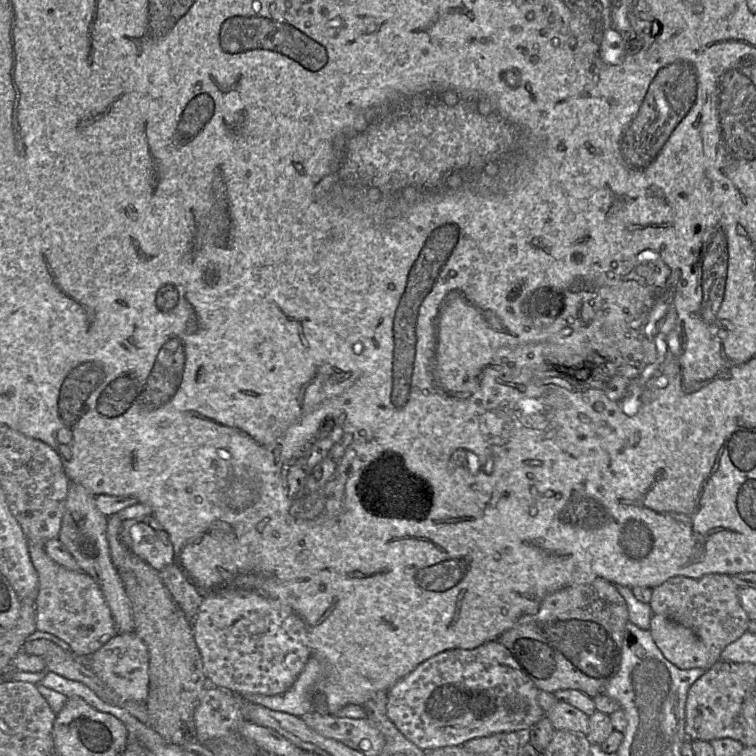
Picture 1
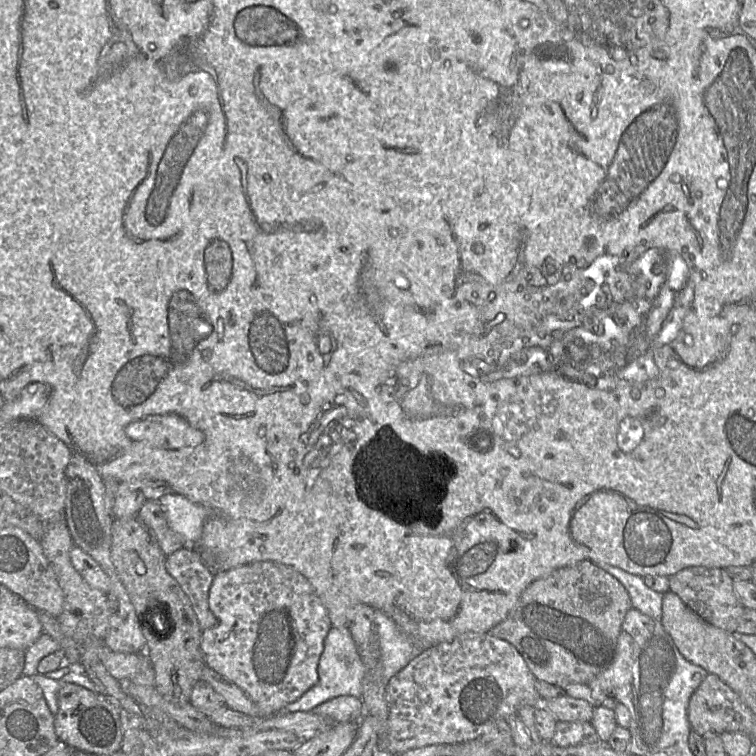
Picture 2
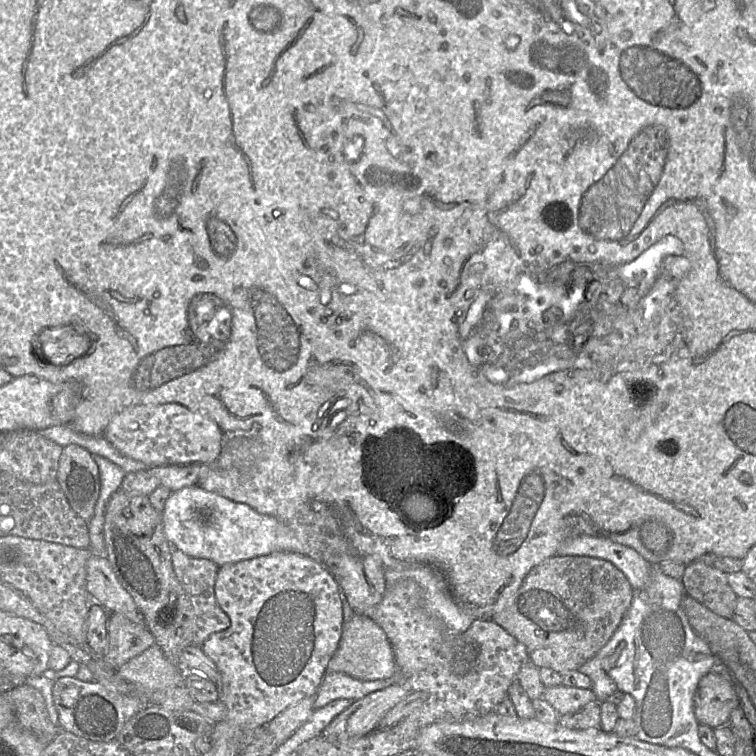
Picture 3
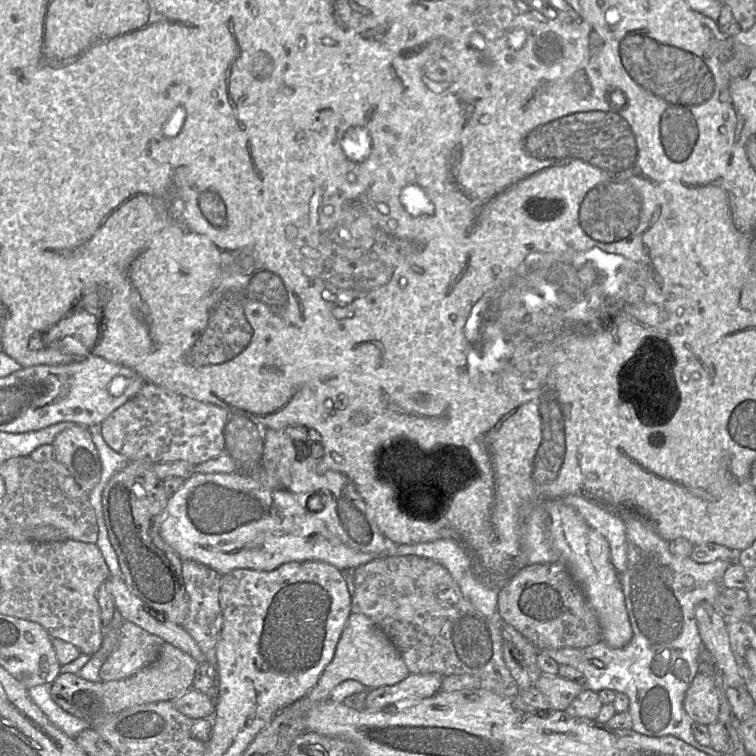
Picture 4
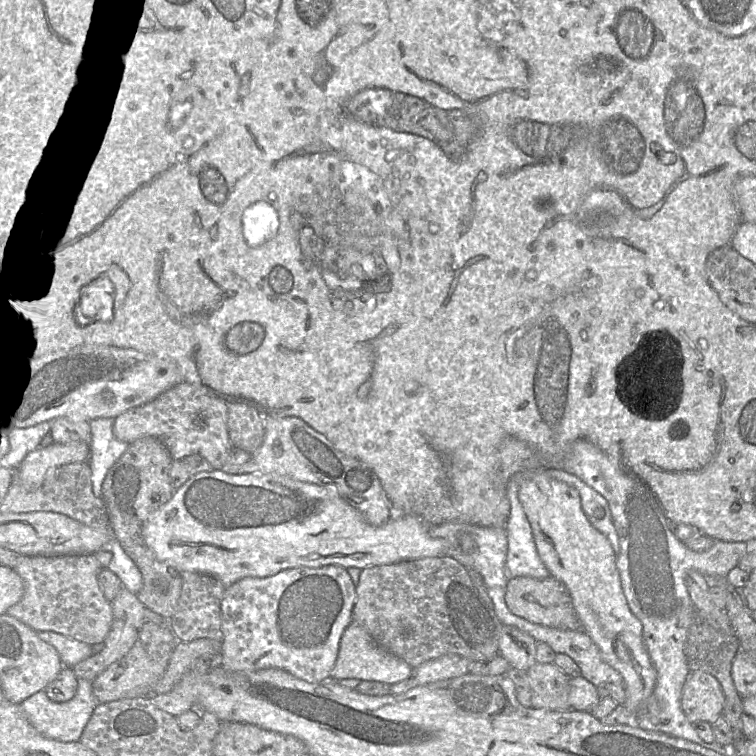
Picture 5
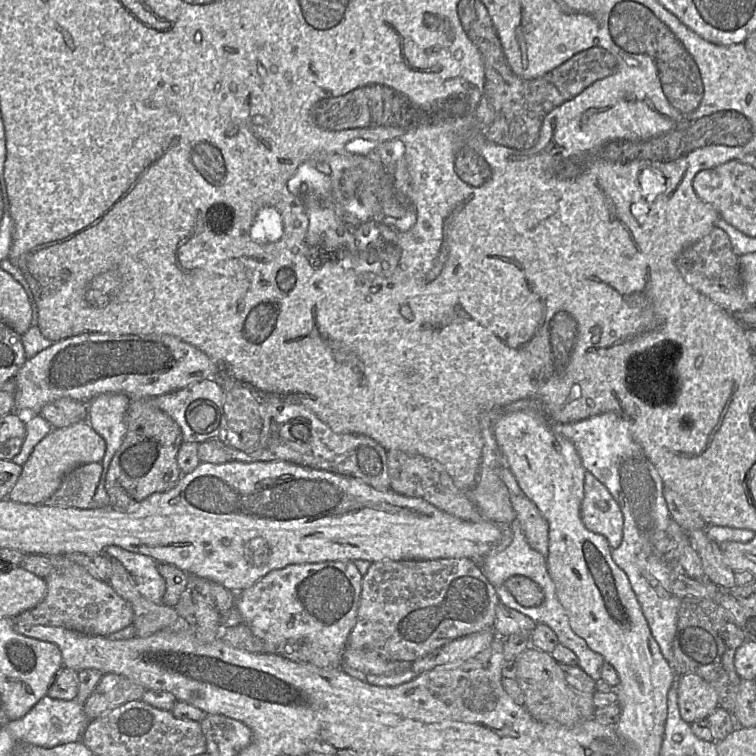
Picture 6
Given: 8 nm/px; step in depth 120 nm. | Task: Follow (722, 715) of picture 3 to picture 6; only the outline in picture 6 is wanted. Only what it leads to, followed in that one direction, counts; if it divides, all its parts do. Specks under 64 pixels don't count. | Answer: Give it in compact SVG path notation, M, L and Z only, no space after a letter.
M696 674L680 676L677 695L680 715L689 724L707 719L719 706L716 689Z

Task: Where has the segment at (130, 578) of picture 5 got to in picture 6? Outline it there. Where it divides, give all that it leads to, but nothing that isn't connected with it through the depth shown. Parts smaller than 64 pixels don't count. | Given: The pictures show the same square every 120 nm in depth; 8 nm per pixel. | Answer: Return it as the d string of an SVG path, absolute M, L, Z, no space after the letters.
M116 545L105 548L108 557L115 558L131 575L138 592L147 600L162 604L166 584L158 572L158 562L144 554L128 551Z

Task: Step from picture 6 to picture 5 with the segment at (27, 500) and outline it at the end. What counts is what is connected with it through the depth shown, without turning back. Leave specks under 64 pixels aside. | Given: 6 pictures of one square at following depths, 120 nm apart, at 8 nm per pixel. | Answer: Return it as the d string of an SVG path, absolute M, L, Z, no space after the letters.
M53 442L26 455L19 467L19 480L26 489L33 491L43 484L50 469L72 462L88 461L89 457L90 445L85 442Z

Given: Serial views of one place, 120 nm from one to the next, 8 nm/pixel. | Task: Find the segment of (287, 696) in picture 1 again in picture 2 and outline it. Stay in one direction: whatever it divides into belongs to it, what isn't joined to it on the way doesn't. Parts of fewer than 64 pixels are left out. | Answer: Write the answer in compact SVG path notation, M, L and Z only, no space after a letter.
M349 626L332 627L324 641L323 652L318 662L318 681L294 702L287 704L284 711L309 712L320 704L338 696L350 695L361 698L366 669L357 652Z

